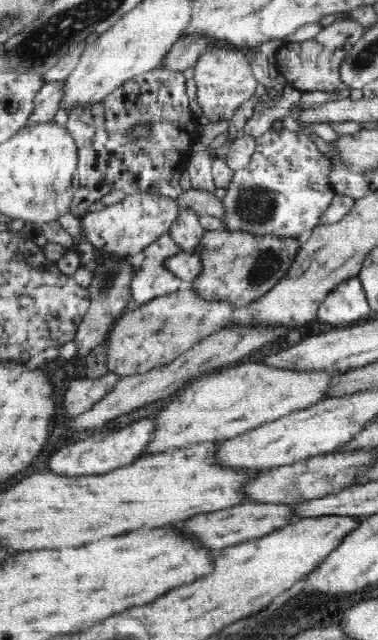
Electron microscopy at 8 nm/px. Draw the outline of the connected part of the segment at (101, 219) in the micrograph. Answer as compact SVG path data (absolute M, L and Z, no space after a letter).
M136 191L135 194L126 195L121 202L113 206L105 206L100 211L87 213L81 218L80 226L84 226L83 239L91 242L96 250L100 250L102 258L130 258L167 233L179 213L175 198Z

